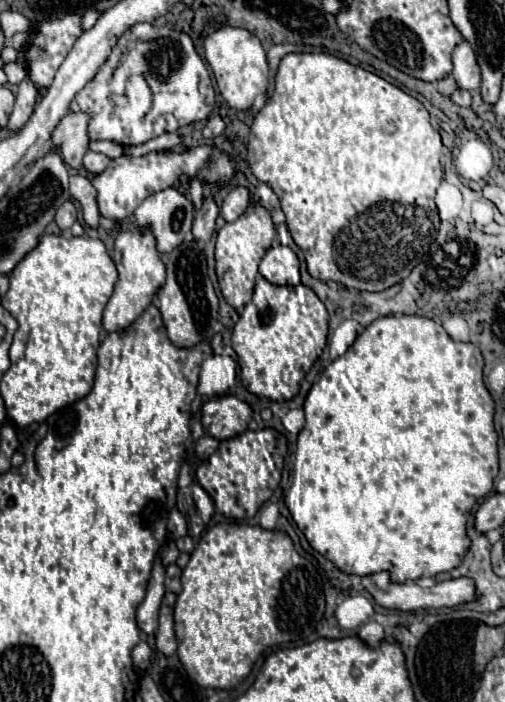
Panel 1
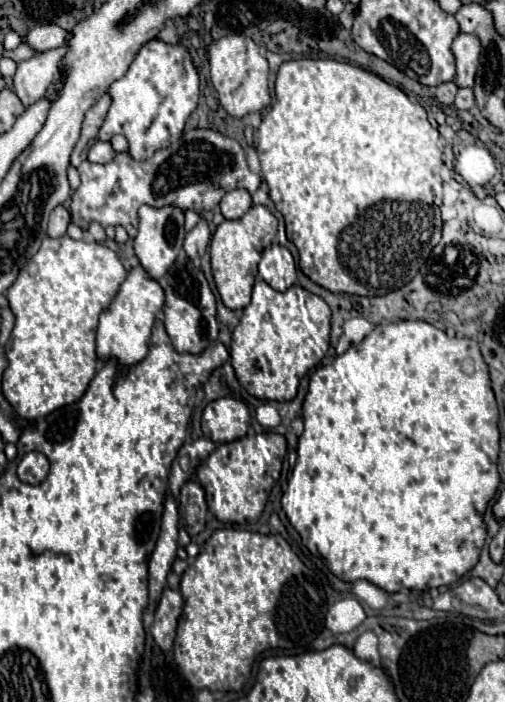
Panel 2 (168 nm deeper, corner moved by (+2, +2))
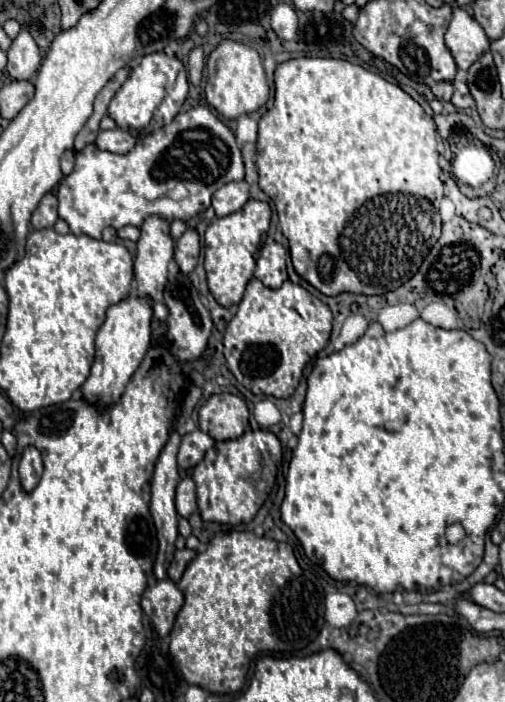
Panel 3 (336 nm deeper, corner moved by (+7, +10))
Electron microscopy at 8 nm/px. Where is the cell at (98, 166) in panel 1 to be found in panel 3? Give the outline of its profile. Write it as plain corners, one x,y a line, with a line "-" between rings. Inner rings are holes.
119,128
99,130
97,140
95,140
95,146
99,150
107,150
107,152
113,152
113,154
125,154
125,152
133,150
135,144
137,144
137,140
131,134
119,130

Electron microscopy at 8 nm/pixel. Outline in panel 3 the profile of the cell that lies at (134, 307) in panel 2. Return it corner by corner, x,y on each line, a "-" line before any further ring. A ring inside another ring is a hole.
127,296
121,302
107,308
105,320
95,338
95,360
91,366
91,374
81,386
85,400
95,402
99,406
109,406
111,402
119,400
131,374
137,370
149,348
151,318
153,318
151,296

